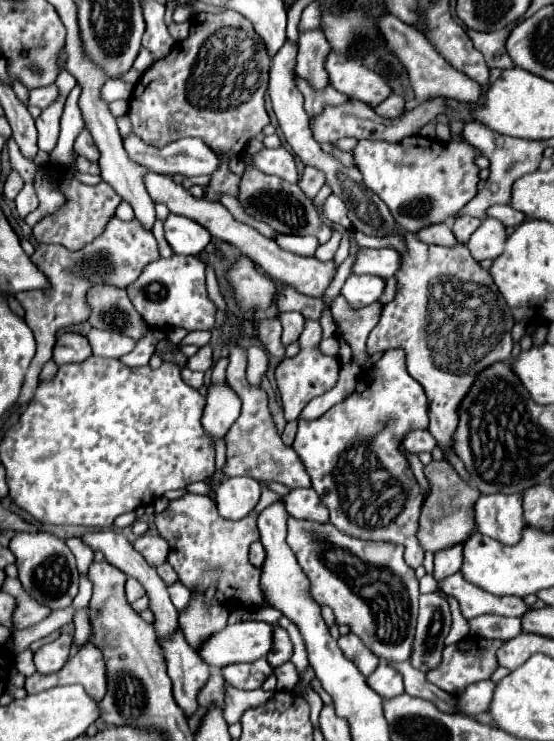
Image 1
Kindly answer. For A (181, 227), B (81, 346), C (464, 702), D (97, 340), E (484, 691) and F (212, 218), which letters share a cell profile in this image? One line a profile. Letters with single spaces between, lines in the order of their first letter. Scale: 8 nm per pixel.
A
B
C E
D
F

